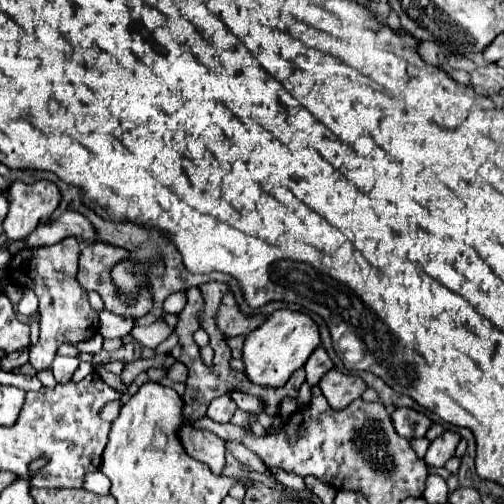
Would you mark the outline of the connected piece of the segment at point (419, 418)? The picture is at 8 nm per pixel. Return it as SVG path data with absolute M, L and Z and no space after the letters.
M398 407L392 413L392 421L394 421L398 435L402 435L406 439L424 437L426 431L432 427L432 419L428 419L424 413L416 411L416 409L408 409L408 407Z

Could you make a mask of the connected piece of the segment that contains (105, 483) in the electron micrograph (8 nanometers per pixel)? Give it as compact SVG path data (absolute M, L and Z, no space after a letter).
M94 471L84 479L84 489L92 491L92 493L108 495L110 493L110 479L102 471Z

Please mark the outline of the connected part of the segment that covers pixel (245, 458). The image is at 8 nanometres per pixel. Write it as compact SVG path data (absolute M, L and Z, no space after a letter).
M230 441L230 443L226 443L226 445L228 445L228 451L232 451L232 455L234 455L240 463L244 463L246 467L250 467L250 469L256 471L256 473L262 473L262 475L266 475L266 477L274 477L274 475L268 471L268 467L264 465L264 461L262 461L256 453L248 451L244 445L240 445L240 443L236 443L236 441Z

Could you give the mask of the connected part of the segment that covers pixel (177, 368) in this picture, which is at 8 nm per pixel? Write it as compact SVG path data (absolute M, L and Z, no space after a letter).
M179 362L174 363L172 366L168 368L168 377L174 382L185 383L188 376L187 367Z

